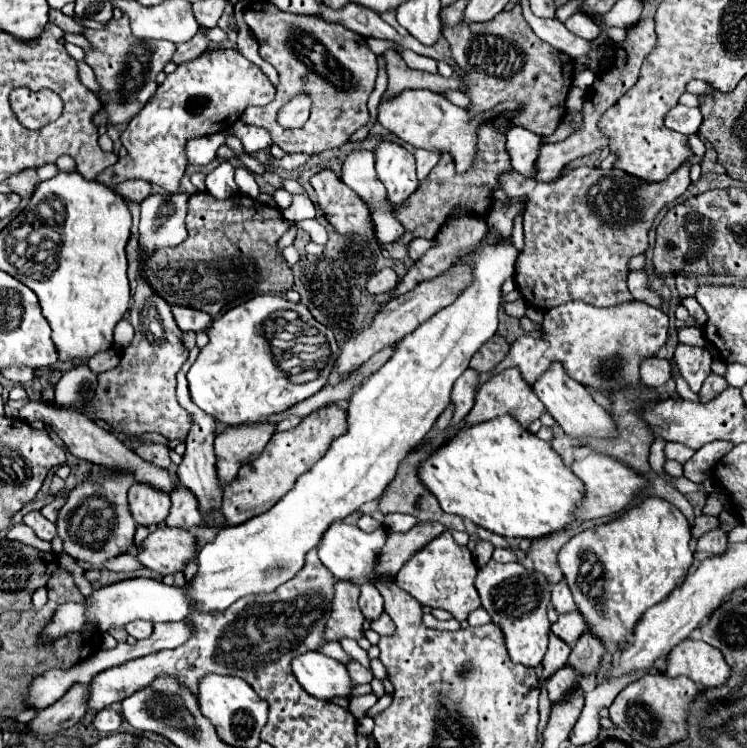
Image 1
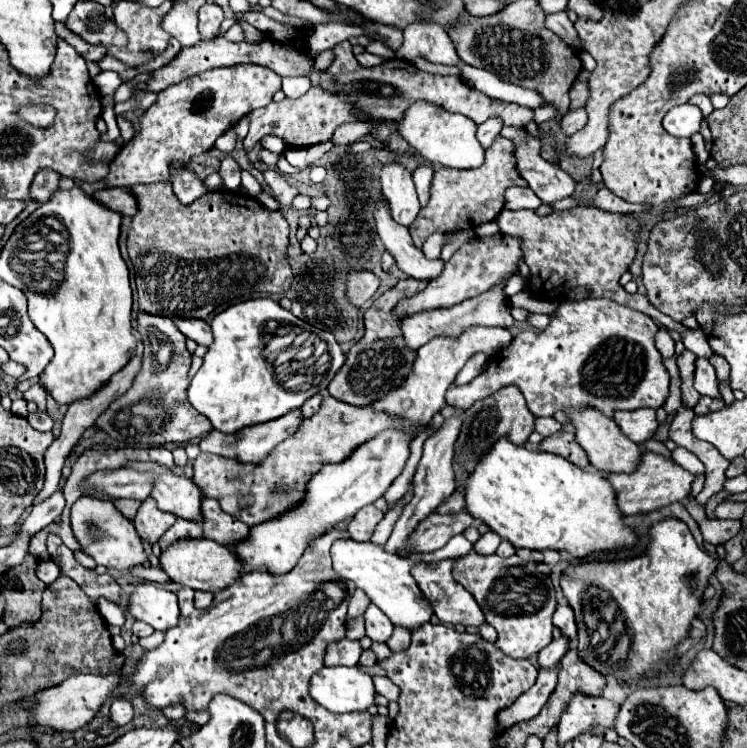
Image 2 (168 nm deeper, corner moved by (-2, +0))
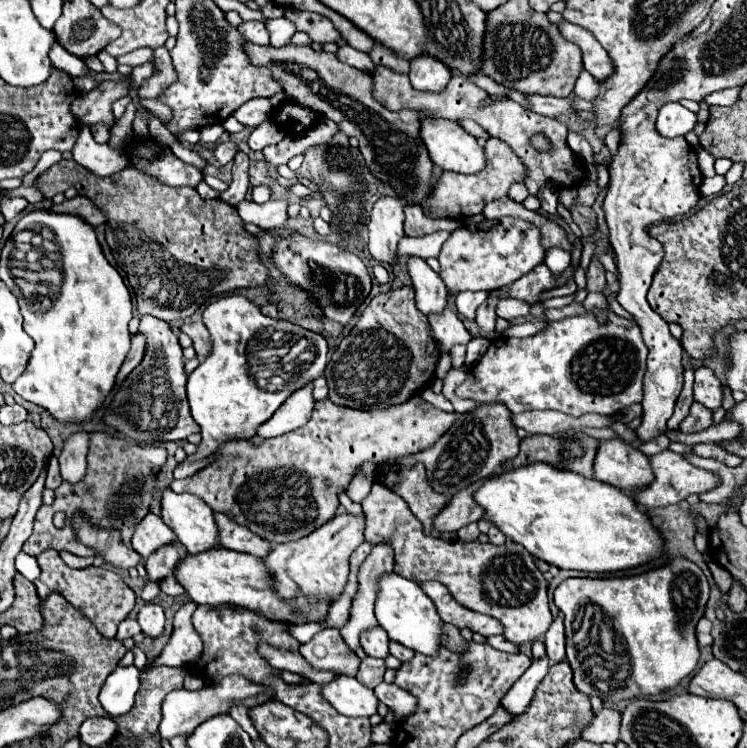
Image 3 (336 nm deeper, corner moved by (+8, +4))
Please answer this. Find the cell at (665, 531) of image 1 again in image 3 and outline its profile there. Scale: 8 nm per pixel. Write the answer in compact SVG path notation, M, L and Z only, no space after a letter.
M676 558L660 570L644 572L640 576L624 578L568 578L554 590L554 604L564 614L566 624L566 658L574 672L574 686L586 696L596 696L598 690L582 670L582 662L572 636L572 622L578 610L586 604L598 606L608 614L610 622L622 634L630 656L630 680L626 688L612 696L612 704L632 700L638 696L658 696L664 690L674 690L690 676L700 660L700 646L696 640L696 624L704 616L708 602L708 582L702 570L686 558Z

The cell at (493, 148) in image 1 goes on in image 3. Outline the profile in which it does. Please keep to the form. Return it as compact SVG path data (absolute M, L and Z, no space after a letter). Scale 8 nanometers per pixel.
M488 138L486 158L488 158L488 164L478 174L464 176L464 174L456 174L456 172L444 172L442 178L438 180L438 184L434 186L434 196L430 196L430 204L426 204L424 212L434 218L450 216L450 218L458 218L458 220L474 216L474 214L480 214L488 202L506 196L510 184L522 182L526 178L524 162L514 154L514 150L506 142L502 142L498 138Z

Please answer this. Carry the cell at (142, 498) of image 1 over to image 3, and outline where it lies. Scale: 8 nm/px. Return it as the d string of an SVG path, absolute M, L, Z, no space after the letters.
M150 512L142 520L142 524L138 524L132 538L132 548L146 560L158 548L174 544L174 542L176 542L176 534L162 522L160 516Z

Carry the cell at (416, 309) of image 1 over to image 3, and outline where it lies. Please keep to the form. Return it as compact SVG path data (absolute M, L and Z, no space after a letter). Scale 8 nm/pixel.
M518 218L484 220L482 224L478 224L478 230L474 226L460 226L442 246L442 252L438 256L442 266L440 276L446 288L456 292L498 290L532 272L544 262L544 246L540 240L540 228Z

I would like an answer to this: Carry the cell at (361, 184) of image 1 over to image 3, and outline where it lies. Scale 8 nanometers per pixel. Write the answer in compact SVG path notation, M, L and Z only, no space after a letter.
M412 256L408 260L408 272L416 290L416 306L422 314L442 314L446 308L448 290L442 278L426 264L426 260Z

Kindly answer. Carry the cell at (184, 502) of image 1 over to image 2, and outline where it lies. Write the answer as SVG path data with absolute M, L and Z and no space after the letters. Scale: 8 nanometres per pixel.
M176 518L176 522L166 530L166 534L160 538L160 548L164 550L168 544L180 538L202 538L202 528L200 522L196 520L186 520L186 518Z

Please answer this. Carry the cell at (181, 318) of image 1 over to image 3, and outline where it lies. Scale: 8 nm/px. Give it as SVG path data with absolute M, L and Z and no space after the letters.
M186 322L186 324L180 326L180 330L192 338L192 342L194 342L192 346L196 350L196 356L200 360L204 360L212 350L212 346L210 346L212 340L210 340L210 334L208 334L206 326L202 322Z

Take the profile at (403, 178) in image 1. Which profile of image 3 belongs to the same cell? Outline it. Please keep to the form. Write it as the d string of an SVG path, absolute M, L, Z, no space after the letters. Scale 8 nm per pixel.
M396 196L380 198L372 208L370 228L370 256L378 262L396 264L398 242L404 236L404 204Z

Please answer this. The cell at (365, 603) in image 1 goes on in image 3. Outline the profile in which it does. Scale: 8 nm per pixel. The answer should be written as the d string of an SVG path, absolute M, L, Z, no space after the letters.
M380 626L374 628L374 632L366 632L366 636L362 636L362 648L372 658L386 660L388 654L390 654L388 652L388 642L390 642L390 638Z

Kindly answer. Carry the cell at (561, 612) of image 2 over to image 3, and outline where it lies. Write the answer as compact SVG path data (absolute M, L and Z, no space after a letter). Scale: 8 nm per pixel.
M562 614L558 618L554 618L552 626L548 628L548 632L544 634L544 646L546 646L546 654L550 658L550 662L562 662L566 660L566 650L564 650L564 622L562 622Z

